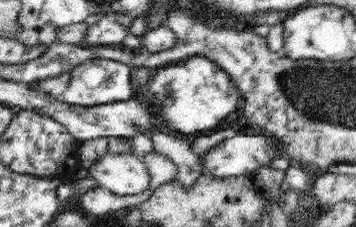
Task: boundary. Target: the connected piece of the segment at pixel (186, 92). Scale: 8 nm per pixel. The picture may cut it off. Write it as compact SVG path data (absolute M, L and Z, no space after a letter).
M204 56L188 57L179 63L157 68L152 75L149 91L156 97L157 103L162 103L164 119L172 131L179 135L199 133L216 127L238 107L241 96L226 71Z

